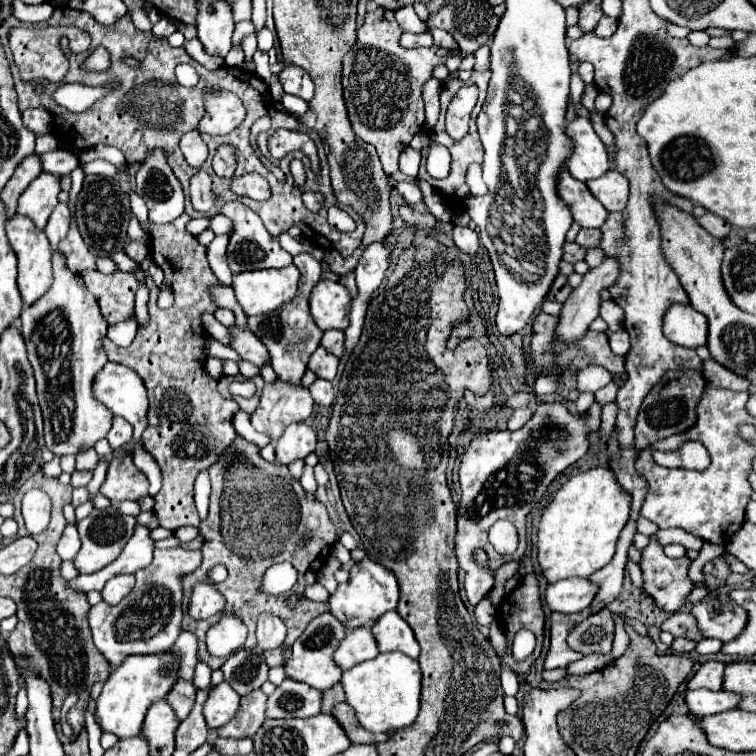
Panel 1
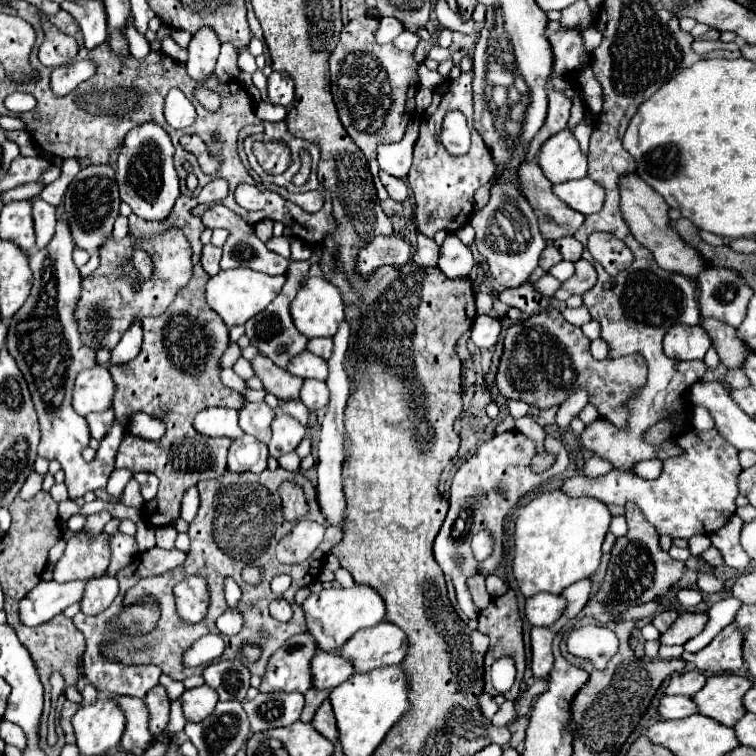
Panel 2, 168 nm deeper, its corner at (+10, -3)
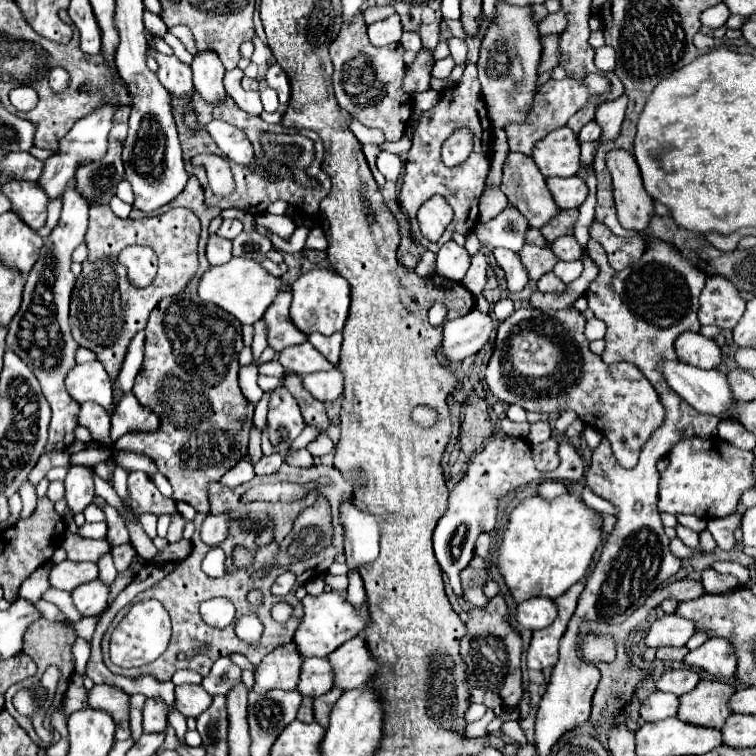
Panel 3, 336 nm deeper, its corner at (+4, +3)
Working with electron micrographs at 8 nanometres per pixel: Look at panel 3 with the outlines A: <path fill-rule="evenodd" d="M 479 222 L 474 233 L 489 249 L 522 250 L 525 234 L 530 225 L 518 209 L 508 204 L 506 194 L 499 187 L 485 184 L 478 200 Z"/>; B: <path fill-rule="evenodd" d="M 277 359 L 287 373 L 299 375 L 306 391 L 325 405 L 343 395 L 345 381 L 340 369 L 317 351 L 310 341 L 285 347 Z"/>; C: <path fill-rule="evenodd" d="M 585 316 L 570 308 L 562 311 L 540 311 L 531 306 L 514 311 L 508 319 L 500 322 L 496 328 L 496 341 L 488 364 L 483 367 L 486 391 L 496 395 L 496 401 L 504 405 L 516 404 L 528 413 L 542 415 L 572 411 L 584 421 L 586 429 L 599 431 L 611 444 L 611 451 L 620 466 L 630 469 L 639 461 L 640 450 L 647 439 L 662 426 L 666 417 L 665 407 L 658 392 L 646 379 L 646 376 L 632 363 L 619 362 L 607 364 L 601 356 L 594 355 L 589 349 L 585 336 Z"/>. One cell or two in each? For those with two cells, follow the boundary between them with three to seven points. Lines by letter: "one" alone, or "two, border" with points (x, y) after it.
A: two, border (508, 205), (496, 216), (485, 222), (479, 222)
B: two, border (335, 366), (327, 370), (310, 372), (301, 377)
C: one

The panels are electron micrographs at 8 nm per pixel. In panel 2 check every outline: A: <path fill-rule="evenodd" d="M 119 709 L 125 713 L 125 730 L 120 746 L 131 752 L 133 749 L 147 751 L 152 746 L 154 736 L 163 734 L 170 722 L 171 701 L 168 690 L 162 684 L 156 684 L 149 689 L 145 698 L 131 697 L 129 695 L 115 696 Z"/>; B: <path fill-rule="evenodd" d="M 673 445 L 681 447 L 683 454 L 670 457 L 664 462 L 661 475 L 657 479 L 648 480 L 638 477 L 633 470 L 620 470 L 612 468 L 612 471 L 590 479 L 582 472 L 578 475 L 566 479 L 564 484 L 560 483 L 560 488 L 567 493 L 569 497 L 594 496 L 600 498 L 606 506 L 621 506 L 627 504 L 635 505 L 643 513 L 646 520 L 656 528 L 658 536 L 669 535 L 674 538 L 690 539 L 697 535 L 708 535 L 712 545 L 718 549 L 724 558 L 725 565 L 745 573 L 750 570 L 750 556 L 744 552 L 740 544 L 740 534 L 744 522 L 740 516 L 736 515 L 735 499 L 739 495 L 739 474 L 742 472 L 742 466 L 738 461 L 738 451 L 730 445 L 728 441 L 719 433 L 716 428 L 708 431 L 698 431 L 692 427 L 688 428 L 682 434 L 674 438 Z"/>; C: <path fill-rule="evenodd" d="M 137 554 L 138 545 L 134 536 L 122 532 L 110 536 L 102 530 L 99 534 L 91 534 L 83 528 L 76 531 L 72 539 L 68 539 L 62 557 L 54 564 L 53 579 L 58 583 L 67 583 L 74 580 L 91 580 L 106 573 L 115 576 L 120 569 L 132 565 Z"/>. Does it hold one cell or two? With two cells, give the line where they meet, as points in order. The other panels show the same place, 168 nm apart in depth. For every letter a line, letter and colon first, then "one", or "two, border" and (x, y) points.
A: two, border (145, 698), (144, 703), (148, 711), (148, 727), (153, 736)
B: two, border (735, 514), (722, 526), (709, 536)
C: two, border (111, 536), (109, 539), (110, 560), (107, 564), (106, 572)

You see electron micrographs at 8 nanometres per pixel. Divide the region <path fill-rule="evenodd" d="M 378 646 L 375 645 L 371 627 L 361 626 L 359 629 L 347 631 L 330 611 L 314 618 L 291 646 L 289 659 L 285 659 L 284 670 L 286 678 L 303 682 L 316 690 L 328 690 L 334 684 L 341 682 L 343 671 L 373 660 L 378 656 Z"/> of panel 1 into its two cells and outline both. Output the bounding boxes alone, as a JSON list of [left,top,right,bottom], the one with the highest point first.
[[283,611,346,691],[333,626,378,671]]

